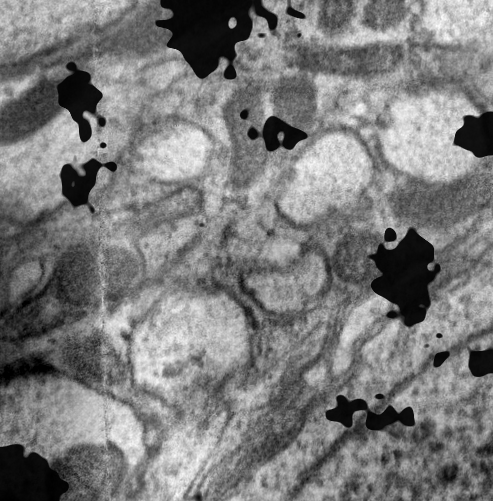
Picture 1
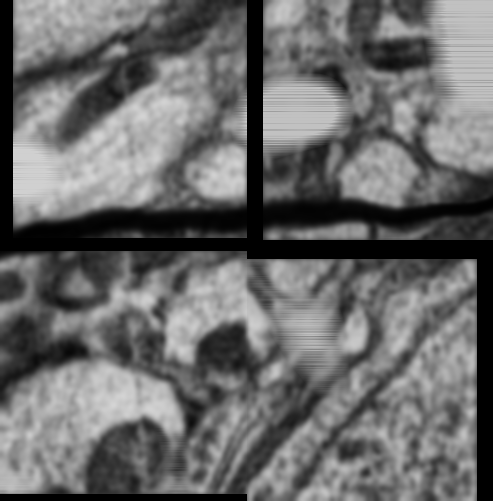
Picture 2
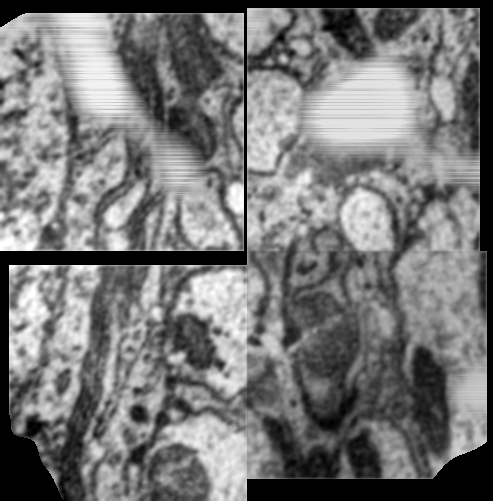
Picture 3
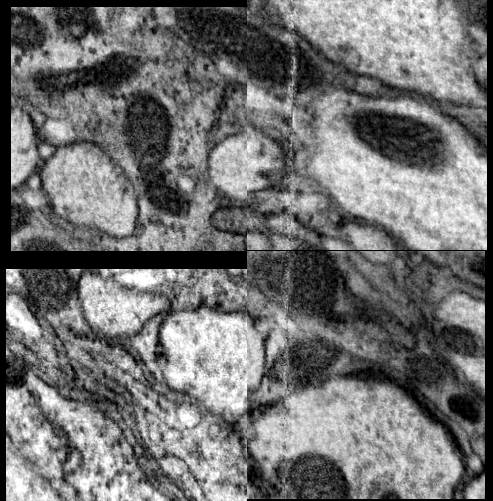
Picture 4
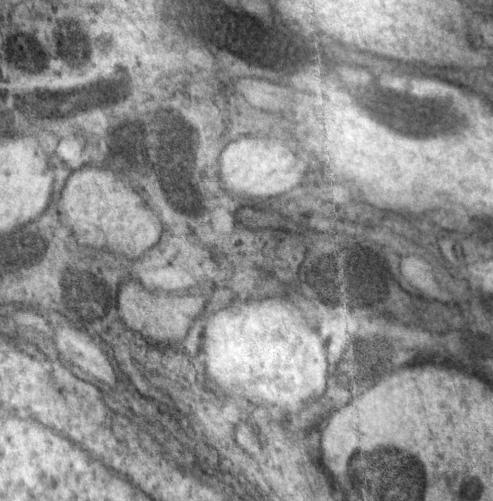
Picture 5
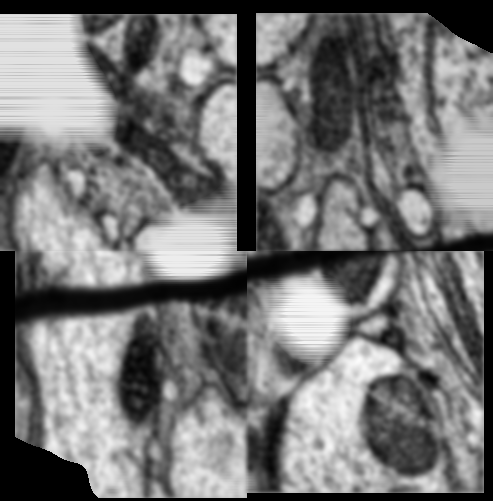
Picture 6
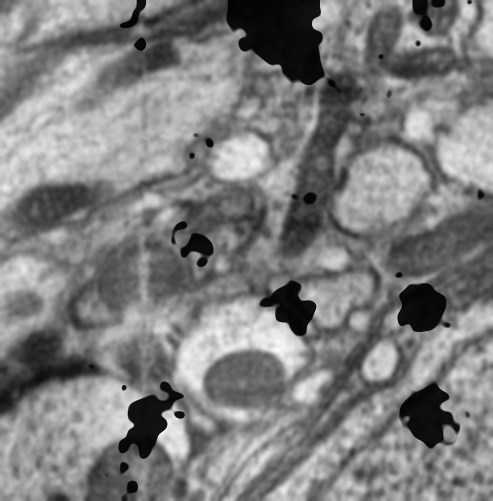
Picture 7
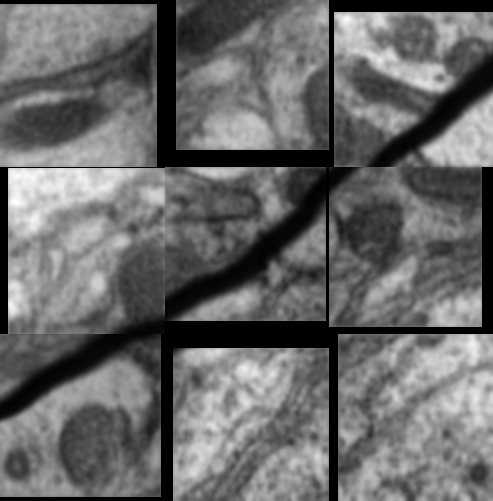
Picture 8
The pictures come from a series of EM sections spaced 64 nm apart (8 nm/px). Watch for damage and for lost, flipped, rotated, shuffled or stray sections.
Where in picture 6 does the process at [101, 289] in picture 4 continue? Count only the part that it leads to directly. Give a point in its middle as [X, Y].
[341, 239]

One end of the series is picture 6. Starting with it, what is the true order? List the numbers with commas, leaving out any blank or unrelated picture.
6, 7, 2, 3, 1, 5, 8, 4

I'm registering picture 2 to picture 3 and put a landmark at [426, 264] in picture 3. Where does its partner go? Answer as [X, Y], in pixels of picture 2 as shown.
[129, 171]

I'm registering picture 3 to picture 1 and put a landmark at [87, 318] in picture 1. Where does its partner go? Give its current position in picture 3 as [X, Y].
[294, 363]

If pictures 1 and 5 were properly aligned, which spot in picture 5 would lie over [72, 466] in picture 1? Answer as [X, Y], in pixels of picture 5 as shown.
[398, 466]

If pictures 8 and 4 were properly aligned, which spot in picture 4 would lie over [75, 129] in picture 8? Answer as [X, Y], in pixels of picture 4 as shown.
[365, 140]

